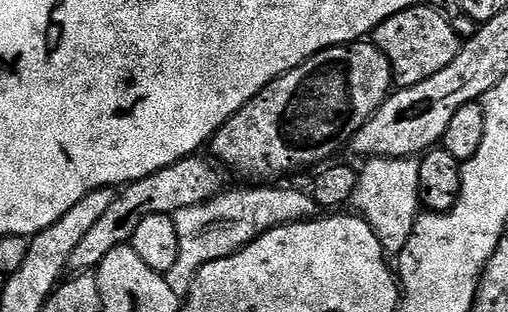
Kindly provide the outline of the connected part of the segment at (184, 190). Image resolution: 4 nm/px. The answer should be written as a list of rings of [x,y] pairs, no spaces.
[[[202,154],[186,156],[183,160],[164,166],[164,170],[156,170],[156,174],[148,174],[148,178],[140,178],[125,185],[115,195],[112,206],[108,206],[108,211],[97,220],[96,226],[92,226],[92,230],[88,230],[85,238],[77,244],[76,250],[72,250],[69,267],[78,274],[96,270],[102,265],[108,253],[129,245],[136,226],[140,226],[144,217],[152,214],[173,216],[176,210],[203,204],[217,196],[224,188],[223,169],[213,159],[203,156]]]

